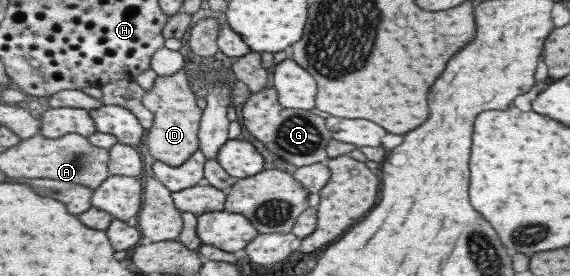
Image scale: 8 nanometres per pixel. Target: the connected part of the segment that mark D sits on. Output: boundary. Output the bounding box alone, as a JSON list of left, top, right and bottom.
[141,66,202,166]

